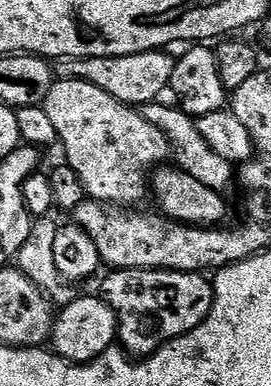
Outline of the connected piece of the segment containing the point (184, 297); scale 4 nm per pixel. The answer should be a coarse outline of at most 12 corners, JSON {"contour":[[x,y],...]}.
{"contour":[[118,268],[102,299],[133,358],[212,309],[199,272]]}

